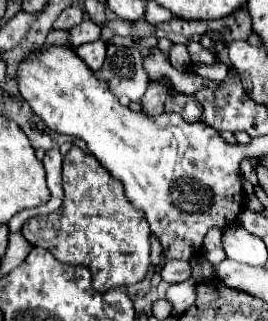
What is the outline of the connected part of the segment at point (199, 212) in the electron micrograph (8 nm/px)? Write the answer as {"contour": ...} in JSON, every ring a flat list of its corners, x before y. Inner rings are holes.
{"contour":[[40,47,40,49,34,49,30,53,24,55,24,59,20,61,18,69,16,69,16,81,18,81,18,89,20,89,20,95,26,99,26,103,32,107,32,111,56,133,64,133,64,135,74,135,74,137,80,137,88,143,88,149,90,153,116,177,124,183,124,189,126,189,126,195,128,195,128,201,138,207,140,211,144,211,148,223,150,223,150,229,152,233,158,237,160,245,162,245,162,265,166,259,182,259,182,261,188,261,196,251,202,251,202,239,204,235,208,233,210,227,228,227,232,223,236,223,238,219,238,213,242,211,244,207,244,189,242,189,242,183,240,183,240,161,244,159,242,157,242,147,240,145,230,145,226,143,218,131,212,131,212,127,208,127,206,123,188,123,184,121,178,113,164,113,164,115,158,115,158,117,148,117,144,115,142,111,130,111,128,107,120,105,118,103,118,97,112,95,108,91,108,85,98,81,94,77,94,73,90,71,90,67,74,53,72,47]]}

